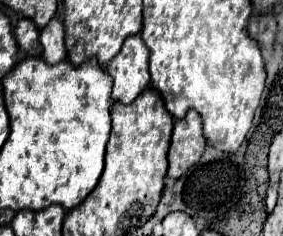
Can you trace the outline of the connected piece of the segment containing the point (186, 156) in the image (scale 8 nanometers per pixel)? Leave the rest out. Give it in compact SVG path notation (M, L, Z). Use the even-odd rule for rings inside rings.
M190 109L182 119L174 123L172 143L168 151L168 177L182 177L182 173L202 157L204 149L206 137L202 133L202 117L198 111Z

